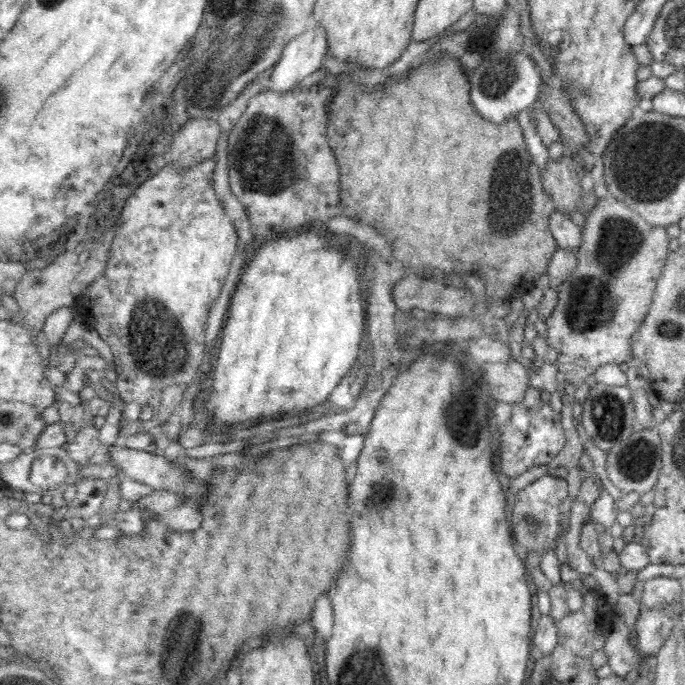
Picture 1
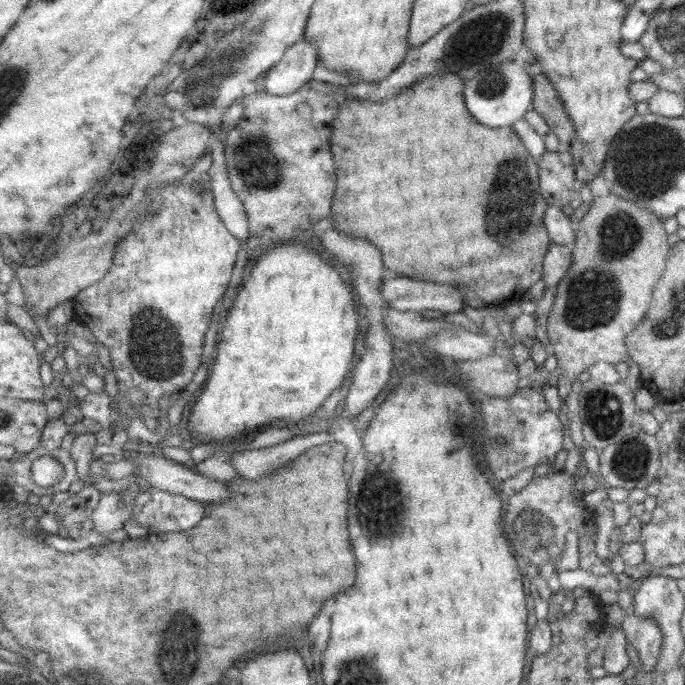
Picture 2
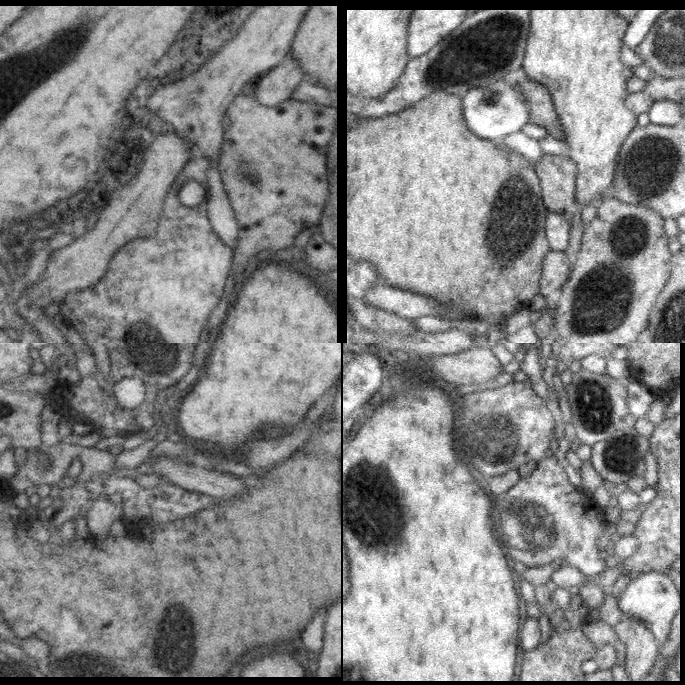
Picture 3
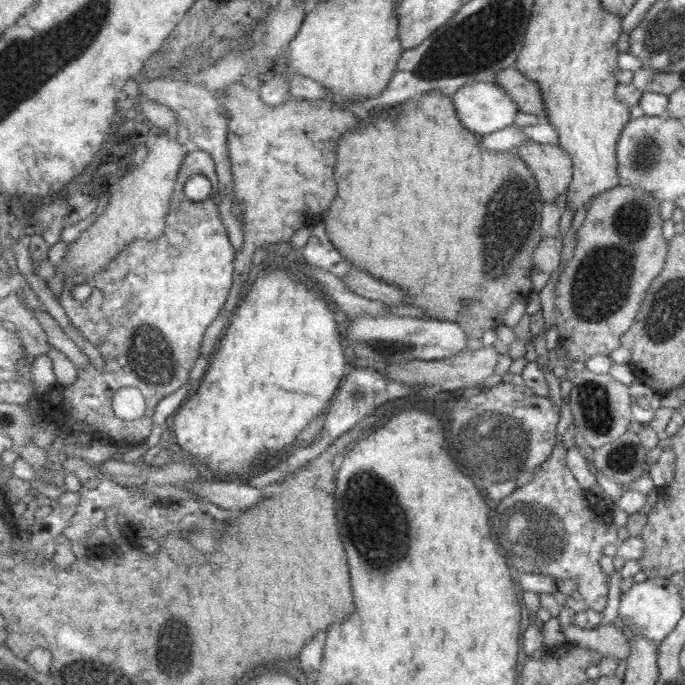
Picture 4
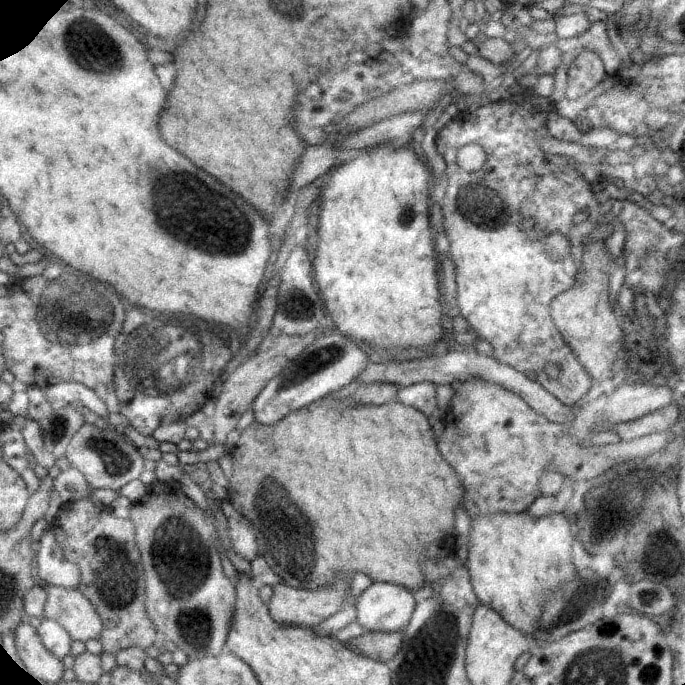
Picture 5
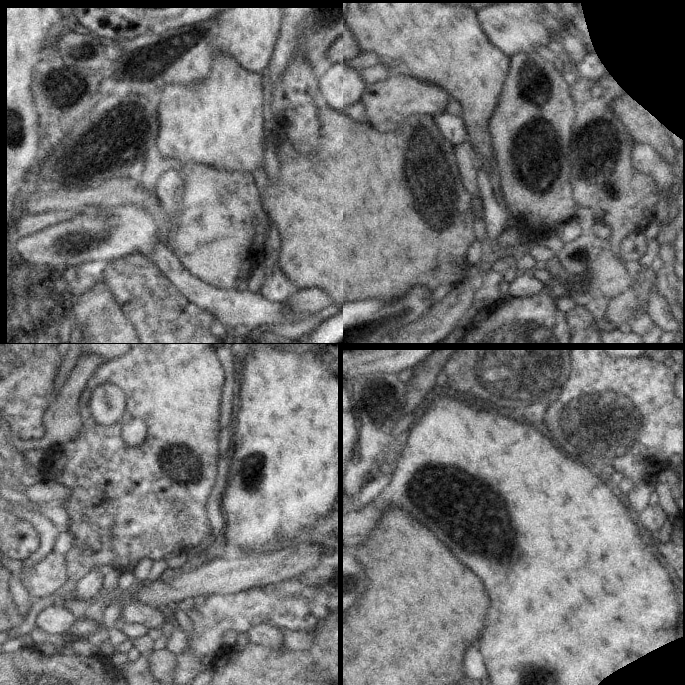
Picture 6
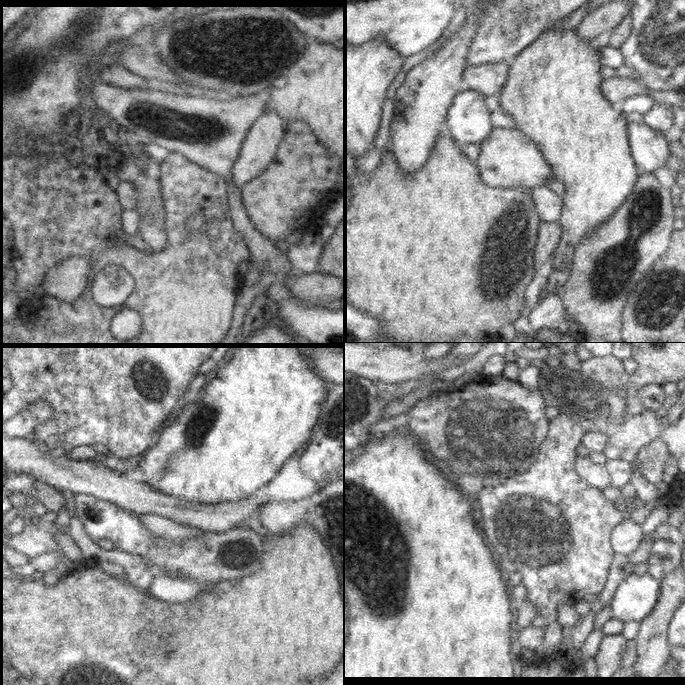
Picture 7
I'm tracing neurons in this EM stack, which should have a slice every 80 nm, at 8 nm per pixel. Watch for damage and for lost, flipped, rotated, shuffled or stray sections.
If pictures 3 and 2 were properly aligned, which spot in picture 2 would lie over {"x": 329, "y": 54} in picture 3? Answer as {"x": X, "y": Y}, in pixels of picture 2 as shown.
{"x": 335, "y": 48}

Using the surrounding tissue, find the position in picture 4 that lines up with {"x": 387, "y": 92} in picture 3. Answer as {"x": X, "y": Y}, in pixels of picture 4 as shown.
{"x": 383, "y": 83}

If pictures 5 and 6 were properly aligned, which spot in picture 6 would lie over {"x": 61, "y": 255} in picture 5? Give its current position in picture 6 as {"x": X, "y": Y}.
{"x": 604, "y": 482}

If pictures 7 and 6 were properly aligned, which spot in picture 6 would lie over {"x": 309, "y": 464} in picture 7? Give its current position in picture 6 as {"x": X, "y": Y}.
{"x": 367, "y": 468}

